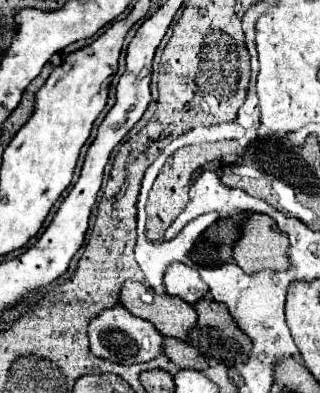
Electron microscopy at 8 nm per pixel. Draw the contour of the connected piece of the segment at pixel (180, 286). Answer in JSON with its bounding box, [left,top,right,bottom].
[165,263,207,305]

